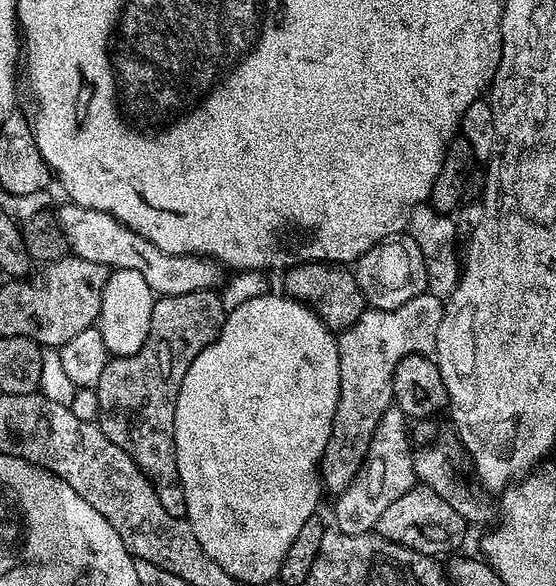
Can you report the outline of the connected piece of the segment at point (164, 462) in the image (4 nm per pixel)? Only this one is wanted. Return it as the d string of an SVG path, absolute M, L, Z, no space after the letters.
M213 289L203 291L187 291L187 295L158 296L151 311L151 327L147 331L147 339L139 351L130 357L113 357L103 367L103 375L99 379L96 393L99 399L97 421L101 430L141 468L141 474L151 483L155 495L159 495L159 503L167 510L167 515L185 517L185 492L179 479L177 452L175 451L175 403L179 399L179 387L183 383L183 375L187 375L187 367L195 363L195 355L203 351L219 335L227 316L227 305Z

